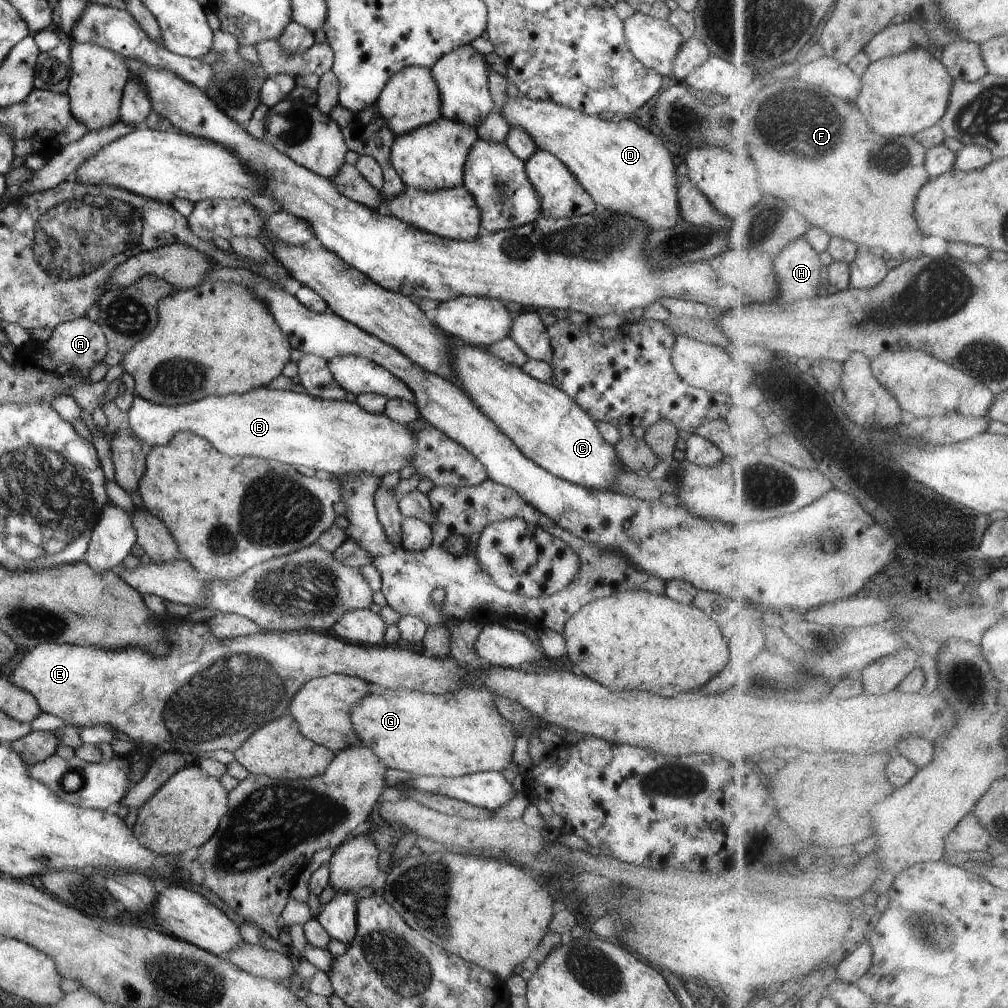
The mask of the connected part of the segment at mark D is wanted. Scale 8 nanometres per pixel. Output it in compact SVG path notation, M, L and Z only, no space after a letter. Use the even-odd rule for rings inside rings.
M506 94L504 106L497 111L504 116L510 128L524 130L534 140L537 150L556 156L598 207L634 217L654 231L674 228L681 221L676 186L678 164L658 136L638 126L631 118L620 117L607 122L596 114L589 116L550 100L530 100L524 94L518 94L517 97Z

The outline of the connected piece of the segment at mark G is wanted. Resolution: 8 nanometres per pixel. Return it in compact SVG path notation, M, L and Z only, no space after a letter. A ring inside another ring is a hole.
M463 681L463 683L465 686L462 689L457 689L456 693L449 693L448 695L433 695L432 693L421 693L399 688L384 689L378 693L372 692L359 703L353 705L353 708L349 712L353 727L356 729L357 735L360 735L361 741L369 744L369 747L372 747L372 750L378 755L381 762L388 768L397 768L412 775L427 777L459 777L474 773L483 773L484 771L501 773L502 770L507 770L512 762L517 737L512 729L513 724L498 712L495 705L496 698L484 686L470 686L469 681Z

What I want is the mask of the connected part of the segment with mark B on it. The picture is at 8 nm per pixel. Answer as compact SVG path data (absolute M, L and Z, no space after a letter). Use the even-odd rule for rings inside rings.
M268 386L250 390L244 396L210 396L200 402L177 406L153 404L136 396L127 411L128 423L125 427L136 436L136 440L140 440L146 452L154 446L170 444L172 436L176 436L178 432L192 430L195 436L206 438L218 452L226 456L266 458L294 468L306 466L316 471L324 470L332 479L338 480L348 474L360 472L372 472L378 478L383 478L388 472L400 472L410 464L410 456L416 448L411 424L398 424L385 414L366 412L358 404L345 400L320 400L308 394L297 394L292 390L272 390Z

